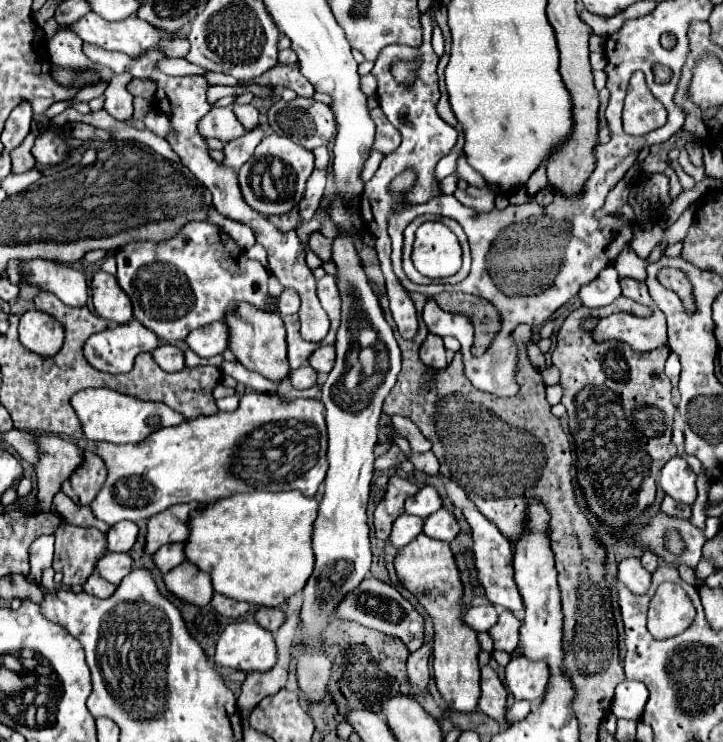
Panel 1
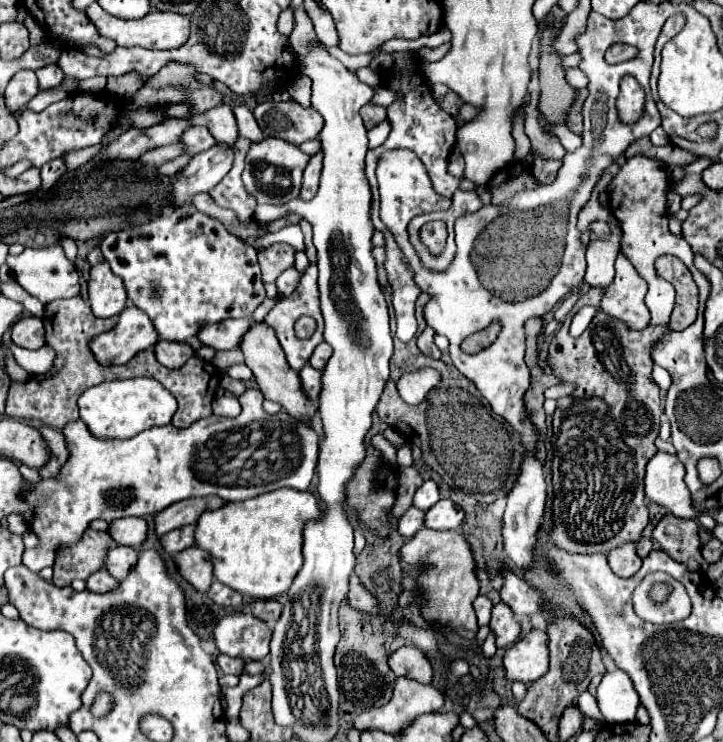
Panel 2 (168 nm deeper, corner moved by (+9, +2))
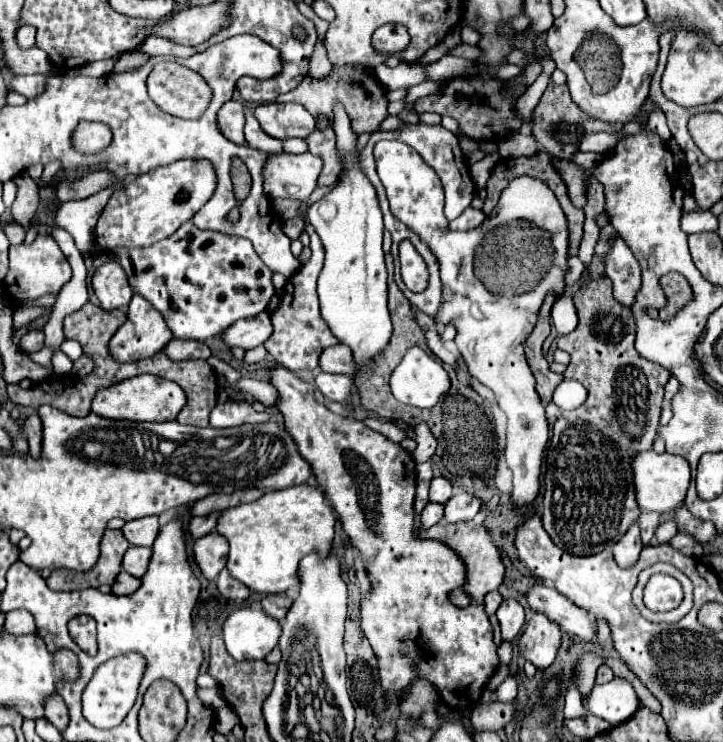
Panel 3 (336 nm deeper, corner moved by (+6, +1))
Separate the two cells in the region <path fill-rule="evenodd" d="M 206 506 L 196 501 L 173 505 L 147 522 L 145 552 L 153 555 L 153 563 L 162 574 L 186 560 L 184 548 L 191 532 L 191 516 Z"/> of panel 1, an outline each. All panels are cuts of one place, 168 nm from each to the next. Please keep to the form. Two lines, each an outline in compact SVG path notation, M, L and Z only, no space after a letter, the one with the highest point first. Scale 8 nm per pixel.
M193 501L168 507L152 516L147 522L145 552L153 555L160 547L169 543L185 542L191 532L191 516L203 512L207 504Z
M185 542L169 543L158 549L157 553L153 554L153 563L155 567L162 573L175 569L186 560L185 557Z

